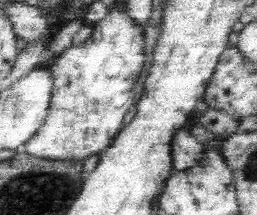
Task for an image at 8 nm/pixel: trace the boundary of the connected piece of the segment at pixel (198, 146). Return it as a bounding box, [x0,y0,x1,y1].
[170,127,203,171]

